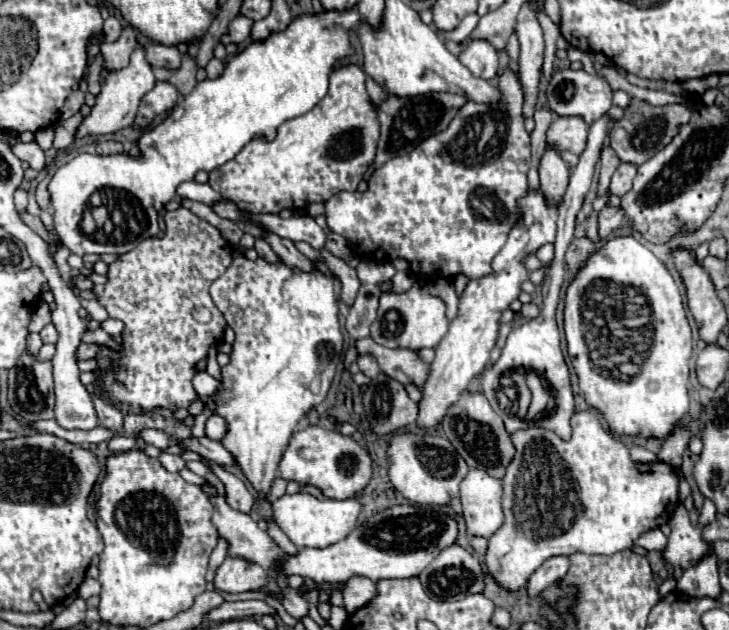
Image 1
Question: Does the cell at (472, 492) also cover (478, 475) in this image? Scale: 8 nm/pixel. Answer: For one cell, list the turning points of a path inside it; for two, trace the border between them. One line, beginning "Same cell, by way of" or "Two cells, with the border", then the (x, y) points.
Same cell, by way of (475, 484)

